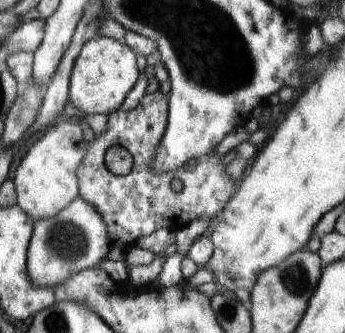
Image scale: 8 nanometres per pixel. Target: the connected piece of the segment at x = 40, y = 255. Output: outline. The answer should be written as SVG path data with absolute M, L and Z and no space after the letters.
M76 197L56 217L42 219L34 224L28 245L28 277L34 287L54 287L70 279L84 269L93 269L101 264L110 251L110 241L104 219L94 207L81 197Z

